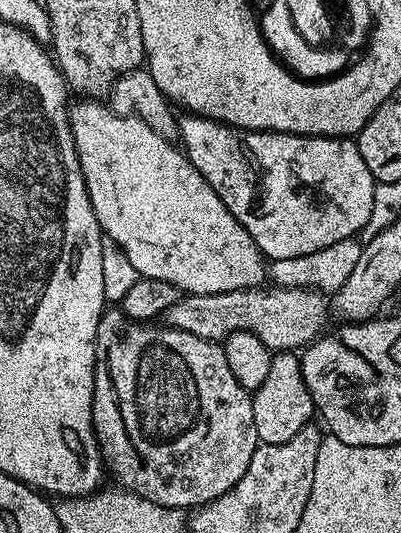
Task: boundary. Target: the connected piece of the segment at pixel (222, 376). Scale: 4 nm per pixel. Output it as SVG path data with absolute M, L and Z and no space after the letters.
M111 309L104 310L103 316L97 321L97 337L95 338L95 392L93 393L93 413L91 414L91 420L95 426L95 436L99 442L99 451L103 455L103 462L106 470L115 474L115 479L120 488L132 491L134 495L140 495L145 497L149 501L153 501L157 505L162 507L181 507L184 509L198 509L204 507L205 504L211 503L217 497L221 497L225 493L229 493L229 489L233 489L233 485L237 485L237 481L241 481L241 477L245 477L245 473L249 469L249 461L253 461L253 453L259 448L259 438L257 437L257 424L253 421L253 405L251 404L252 392L249 392L242 387L237 381L237 377L233 377L233 369L229 369L229 361L225 361L225 353L222 346L218 342L202 339L197 337L193 333L188 331L176 331L174 329L162 329L158 331L155 325L152 325L147 321L136 321L127 318L123 314L122 310Z

